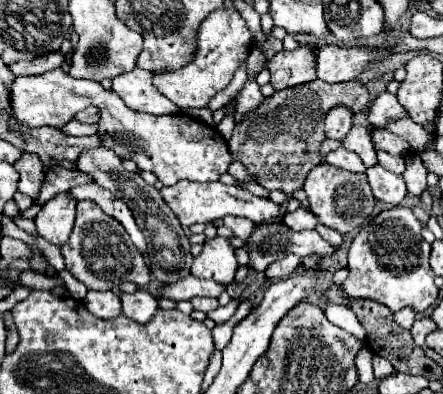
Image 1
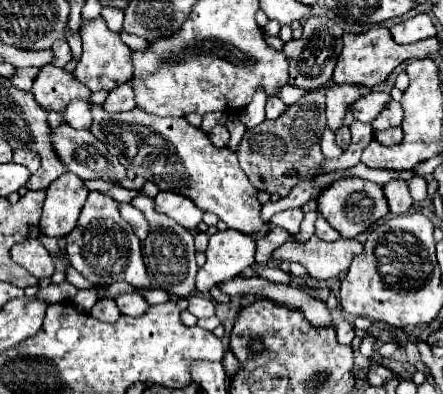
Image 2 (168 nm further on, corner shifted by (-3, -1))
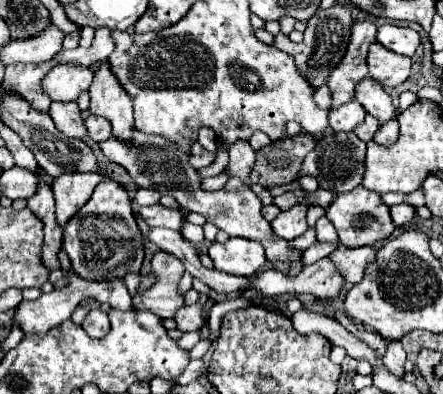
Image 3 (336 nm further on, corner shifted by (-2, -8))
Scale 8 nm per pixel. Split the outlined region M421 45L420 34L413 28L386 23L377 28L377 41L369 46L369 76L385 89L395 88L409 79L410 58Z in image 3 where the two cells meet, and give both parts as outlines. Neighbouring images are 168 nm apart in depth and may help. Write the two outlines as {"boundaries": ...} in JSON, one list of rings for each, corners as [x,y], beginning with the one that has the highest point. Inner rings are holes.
{"boundaries":[[[[389,23],[377,28],[377,42],[382,44],[383,48],[409,58],[415,55],[415,52],[421,45],[420,34],[416,30],[394,26]]],[[[374,41],[367,52],[367,69],[369,76],[379,81],[385,89],[395,88],[409,79],[410,58],[383,48]]]]}

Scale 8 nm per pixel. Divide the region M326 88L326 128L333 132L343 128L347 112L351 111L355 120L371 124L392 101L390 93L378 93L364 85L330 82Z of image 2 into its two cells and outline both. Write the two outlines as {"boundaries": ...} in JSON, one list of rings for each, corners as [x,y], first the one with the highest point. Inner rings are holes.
{"boundaries":[[[[330,82],[326,93],[326,128],[336,132],[343,128],[343,120],[355,101],[368,95],[370,87],[356,84],[338,84]]],[[[370,91],[368,95],[360,97],[358,101],[350,106],[354,119],[363,123],[371,124],[376,117],[379,117],[383,108],[387,107],[392,101],[390,93],[378,93]]]]}

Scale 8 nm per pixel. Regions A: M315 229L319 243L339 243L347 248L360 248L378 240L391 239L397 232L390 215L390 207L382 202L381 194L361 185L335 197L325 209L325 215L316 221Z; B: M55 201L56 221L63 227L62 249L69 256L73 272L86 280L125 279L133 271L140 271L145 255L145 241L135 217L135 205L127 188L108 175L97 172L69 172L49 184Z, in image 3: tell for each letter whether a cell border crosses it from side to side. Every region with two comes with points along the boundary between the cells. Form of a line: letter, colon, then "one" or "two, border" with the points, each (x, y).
A: two, border (324, 215), (334, 227), (339, 242)
B: two, border (103, 175), (93, 188), (89, 198), (65, 223), (65, 227)

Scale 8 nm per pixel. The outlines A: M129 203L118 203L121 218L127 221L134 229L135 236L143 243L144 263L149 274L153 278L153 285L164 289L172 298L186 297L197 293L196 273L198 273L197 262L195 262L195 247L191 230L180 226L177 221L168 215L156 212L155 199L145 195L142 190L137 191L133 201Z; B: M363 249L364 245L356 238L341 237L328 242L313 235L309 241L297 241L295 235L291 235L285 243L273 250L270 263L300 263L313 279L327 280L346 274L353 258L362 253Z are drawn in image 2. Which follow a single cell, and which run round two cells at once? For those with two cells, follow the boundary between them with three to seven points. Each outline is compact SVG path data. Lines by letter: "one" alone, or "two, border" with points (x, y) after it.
A: two, border (131, 204), (146, 218), (149, 226), (149, 231), (143, 242)
B: one

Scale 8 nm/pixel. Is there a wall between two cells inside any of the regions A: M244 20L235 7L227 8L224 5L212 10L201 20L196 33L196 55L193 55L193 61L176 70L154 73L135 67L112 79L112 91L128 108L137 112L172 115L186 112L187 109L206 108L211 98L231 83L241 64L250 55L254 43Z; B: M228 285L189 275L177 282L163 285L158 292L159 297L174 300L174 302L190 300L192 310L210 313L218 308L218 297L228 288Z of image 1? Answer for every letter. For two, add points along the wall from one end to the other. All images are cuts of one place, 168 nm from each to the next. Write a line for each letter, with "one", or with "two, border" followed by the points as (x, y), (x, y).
A: two, border (153, 73), (151, 77), (152, 85), (182, 111)
B: two, border (217, 299), (209, 296), (195, 296), (190, 300)

